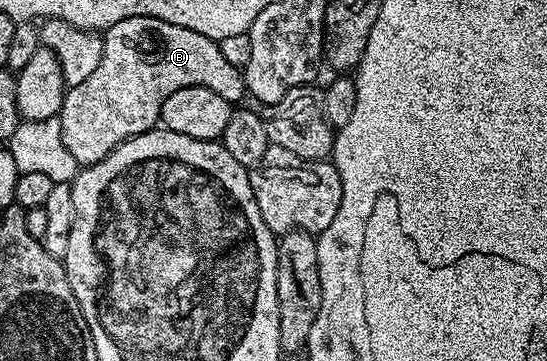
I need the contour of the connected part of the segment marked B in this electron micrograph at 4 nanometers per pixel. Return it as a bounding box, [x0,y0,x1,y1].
[58,16,246,166]

